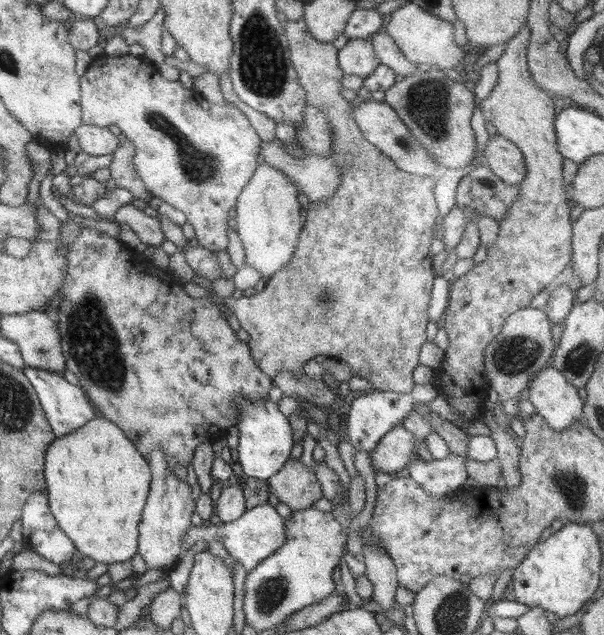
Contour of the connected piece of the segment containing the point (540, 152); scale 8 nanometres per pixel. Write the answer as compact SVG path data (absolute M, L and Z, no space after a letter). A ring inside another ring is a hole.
M526 24L506 43L506 49L495 63L498 67L498 81L488 97L478 102L486 121L496 127L502 137L509 139L522 152L526 164L526 175L519 185L517 201L507 211L506 217L499 222L499 234L494 245L487 248L484 261L463 276L457 276L449 291L448 306L442 316L440 326L448 335L449 346L440 367L436 370L439 377L440 393L447 397L450 407L461 422L480 419L486 410L485 398L491 389L486 377L483 351L490 345L502 329L506 318L515 311L527 308L530 302L547 287L552 286L562 271L572 262L573 221L570 220L570 188L563 184L563 165L565 157L558 151L554 123L554 97L540 89L527 64L530 30Z

